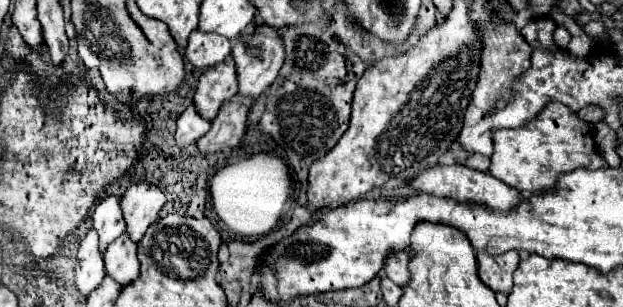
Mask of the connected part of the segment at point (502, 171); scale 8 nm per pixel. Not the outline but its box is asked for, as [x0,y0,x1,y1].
[488,102,606,192]

